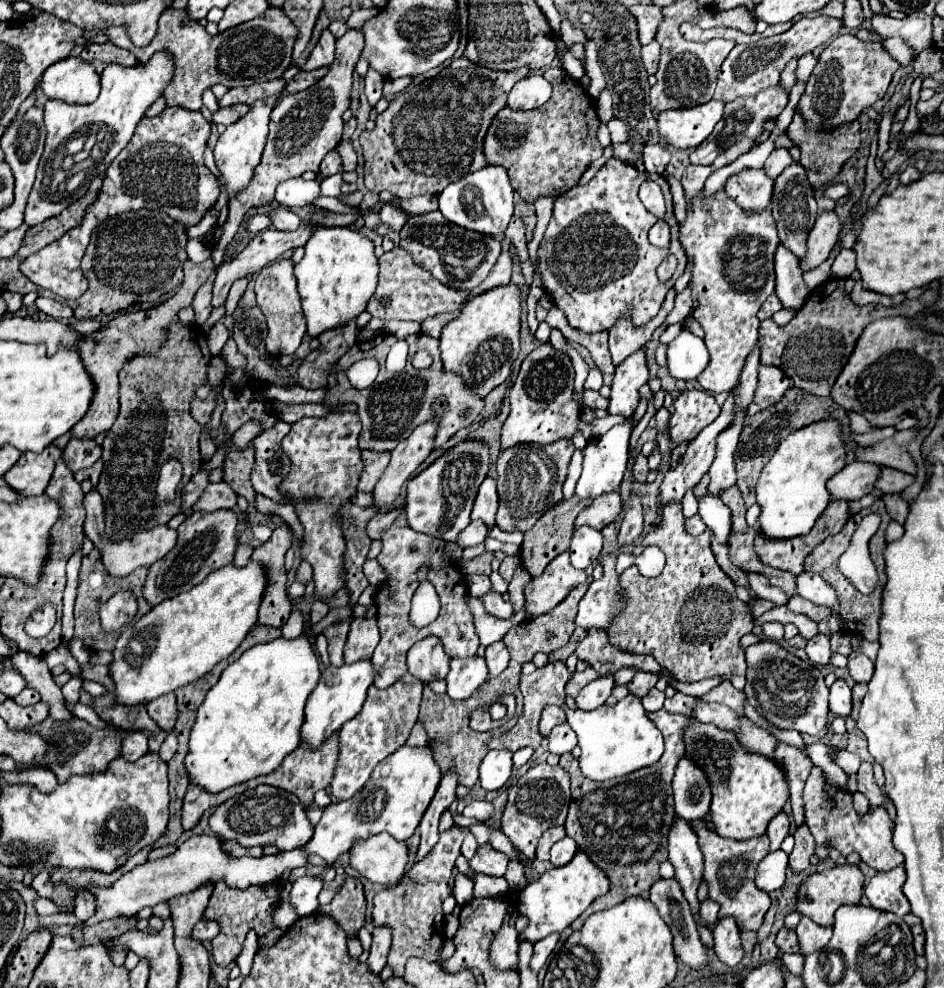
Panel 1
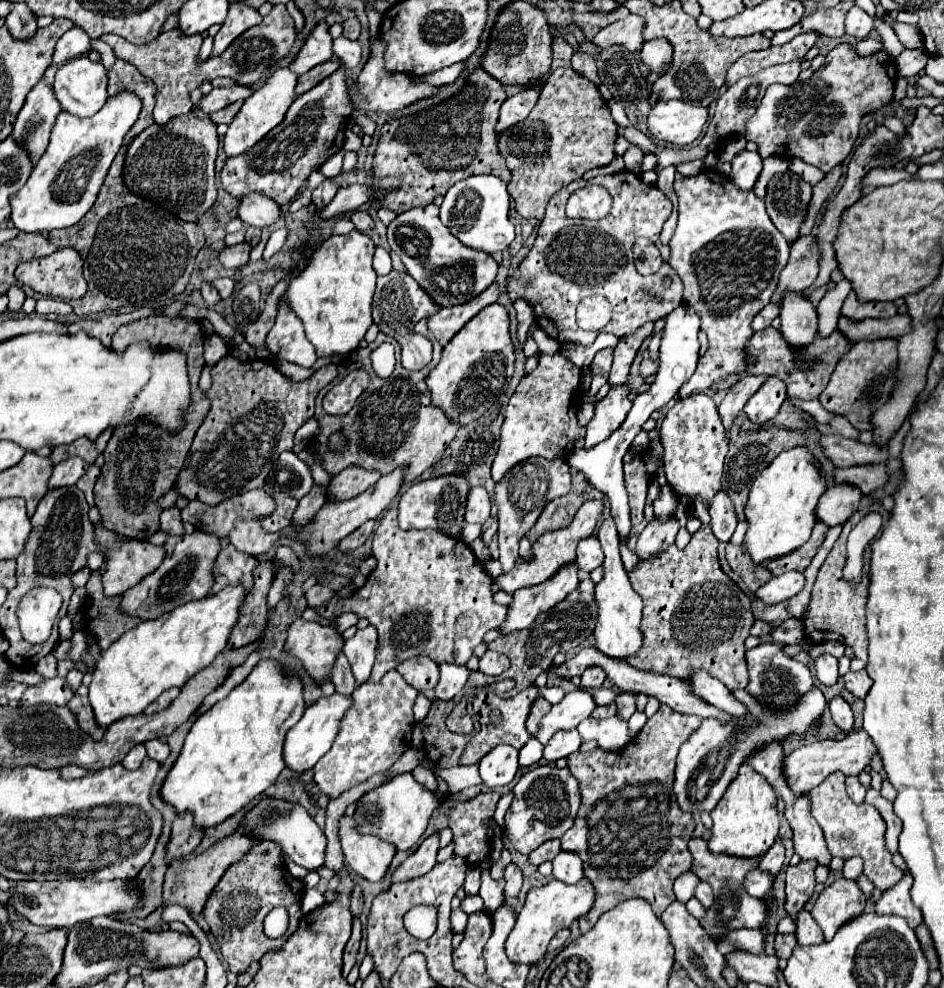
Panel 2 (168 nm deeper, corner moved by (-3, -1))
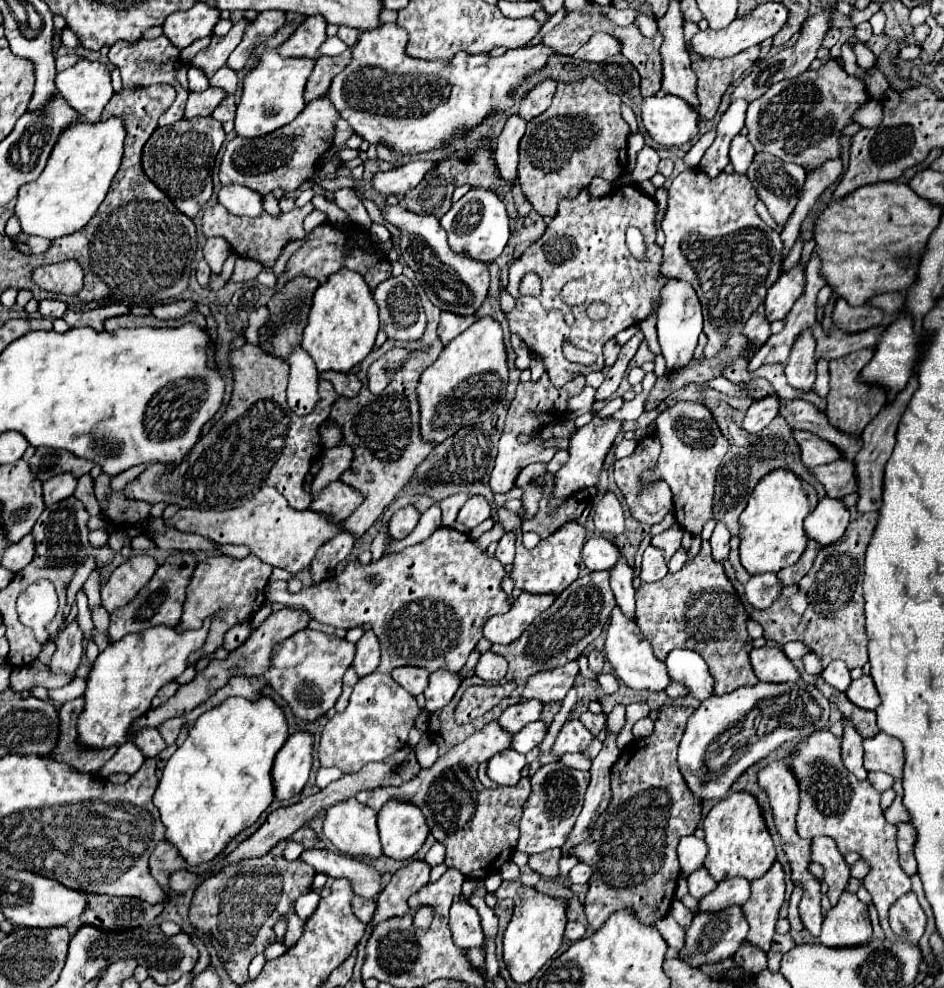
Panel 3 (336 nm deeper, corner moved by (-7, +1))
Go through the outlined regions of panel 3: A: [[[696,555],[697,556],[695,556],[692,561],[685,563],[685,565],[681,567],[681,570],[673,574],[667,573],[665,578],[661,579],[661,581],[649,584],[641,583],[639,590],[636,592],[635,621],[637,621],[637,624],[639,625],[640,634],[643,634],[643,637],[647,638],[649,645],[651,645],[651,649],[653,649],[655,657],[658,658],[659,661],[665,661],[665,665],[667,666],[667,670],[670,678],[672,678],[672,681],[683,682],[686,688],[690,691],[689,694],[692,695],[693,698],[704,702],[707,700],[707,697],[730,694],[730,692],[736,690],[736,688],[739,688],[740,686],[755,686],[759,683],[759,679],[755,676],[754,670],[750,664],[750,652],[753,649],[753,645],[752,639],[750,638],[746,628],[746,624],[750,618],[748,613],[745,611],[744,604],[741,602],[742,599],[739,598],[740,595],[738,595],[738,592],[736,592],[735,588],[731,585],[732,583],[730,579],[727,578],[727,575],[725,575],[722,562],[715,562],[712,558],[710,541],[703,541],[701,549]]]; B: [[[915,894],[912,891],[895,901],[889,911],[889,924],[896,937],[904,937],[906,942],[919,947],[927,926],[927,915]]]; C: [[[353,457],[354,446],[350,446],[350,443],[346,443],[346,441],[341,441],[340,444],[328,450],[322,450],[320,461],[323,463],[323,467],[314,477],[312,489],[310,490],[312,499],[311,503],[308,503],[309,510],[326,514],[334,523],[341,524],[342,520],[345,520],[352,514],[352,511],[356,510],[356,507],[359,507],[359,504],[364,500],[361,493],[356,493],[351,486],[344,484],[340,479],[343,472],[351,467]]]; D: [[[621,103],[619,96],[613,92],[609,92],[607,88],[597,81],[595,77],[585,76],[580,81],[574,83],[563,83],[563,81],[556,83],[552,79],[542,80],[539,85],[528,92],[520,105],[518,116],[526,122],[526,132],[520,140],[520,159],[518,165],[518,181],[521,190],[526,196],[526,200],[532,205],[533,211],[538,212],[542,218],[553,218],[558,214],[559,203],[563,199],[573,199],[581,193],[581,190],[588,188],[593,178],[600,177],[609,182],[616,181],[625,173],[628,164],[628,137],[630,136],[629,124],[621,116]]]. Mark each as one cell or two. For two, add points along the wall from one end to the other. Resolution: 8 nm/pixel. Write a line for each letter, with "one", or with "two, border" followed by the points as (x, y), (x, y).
A: two, border (664, 660), (676, 648), (693, 649), (706, 664), (713, 681), (711, 691), (714, 694)
B: one
C: two, border (339, 479), (330, 481), (312, 495)
D: two, border (557, 83), (550, 104), (539, 115), (535, 115), (526, 123)

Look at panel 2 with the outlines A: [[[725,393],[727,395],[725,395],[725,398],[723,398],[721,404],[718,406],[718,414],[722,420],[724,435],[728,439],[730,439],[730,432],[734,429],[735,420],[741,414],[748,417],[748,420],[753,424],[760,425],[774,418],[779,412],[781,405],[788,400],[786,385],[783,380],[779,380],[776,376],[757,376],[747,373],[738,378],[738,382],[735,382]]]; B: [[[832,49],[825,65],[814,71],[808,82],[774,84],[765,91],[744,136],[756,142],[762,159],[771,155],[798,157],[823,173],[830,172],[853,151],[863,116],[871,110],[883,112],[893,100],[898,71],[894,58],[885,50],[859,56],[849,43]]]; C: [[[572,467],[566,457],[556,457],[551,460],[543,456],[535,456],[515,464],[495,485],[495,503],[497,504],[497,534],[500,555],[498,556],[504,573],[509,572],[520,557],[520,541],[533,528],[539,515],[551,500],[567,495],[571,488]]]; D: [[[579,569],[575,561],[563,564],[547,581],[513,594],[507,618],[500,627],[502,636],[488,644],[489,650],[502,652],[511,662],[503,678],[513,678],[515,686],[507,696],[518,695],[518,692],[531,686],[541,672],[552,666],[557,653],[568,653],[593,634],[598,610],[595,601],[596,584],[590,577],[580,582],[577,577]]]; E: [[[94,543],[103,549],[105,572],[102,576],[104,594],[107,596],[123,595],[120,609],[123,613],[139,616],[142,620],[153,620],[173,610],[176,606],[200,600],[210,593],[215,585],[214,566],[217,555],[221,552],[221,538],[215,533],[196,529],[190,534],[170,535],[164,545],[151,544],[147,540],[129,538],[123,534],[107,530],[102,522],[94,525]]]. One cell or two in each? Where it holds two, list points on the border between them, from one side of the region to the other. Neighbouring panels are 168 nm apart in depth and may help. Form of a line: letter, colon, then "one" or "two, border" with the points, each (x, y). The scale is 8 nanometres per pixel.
A: two, border (767, 378), (747, 400), (742, 408), (743, 413)
B: one
C: one
D: two, border (580, 582), (559, 603), (543, 611), (529, 627), (508, 631), (502, 635)
E: two, border (164, 545), (165, 553), (160, 563), (137, 583), (129, 587), (123, 594)

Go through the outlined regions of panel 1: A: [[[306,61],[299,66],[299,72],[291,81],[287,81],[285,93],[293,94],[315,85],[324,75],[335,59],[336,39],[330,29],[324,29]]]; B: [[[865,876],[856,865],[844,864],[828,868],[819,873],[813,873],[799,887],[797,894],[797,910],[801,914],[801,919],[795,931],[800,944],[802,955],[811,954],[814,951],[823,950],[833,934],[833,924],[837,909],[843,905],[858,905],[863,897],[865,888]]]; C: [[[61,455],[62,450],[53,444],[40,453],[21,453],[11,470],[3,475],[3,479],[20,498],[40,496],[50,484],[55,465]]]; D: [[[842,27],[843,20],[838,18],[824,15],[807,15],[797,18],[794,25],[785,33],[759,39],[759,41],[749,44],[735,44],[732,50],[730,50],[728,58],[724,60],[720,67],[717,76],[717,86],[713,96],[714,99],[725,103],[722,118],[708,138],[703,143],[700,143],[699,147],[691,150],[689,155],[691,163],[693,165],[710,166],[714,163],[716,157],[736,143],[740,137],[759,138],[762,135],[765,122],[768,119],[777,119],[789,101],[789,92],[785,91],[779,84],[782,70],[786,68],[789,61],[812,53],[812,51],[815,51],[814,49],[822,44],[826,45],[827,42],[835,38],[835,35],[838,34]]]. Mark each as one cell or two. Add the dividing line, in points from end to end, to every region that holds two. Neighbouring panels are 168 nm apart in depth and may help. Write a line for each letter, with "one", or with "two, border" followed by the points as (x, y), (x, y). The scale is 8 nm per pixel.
A: two, border (327, 68), (319, 66), (313, 70), (299, 72)
B: two, border (801, 916), (808, 916), (823, 926), (832, 926)
C: one
D: two, border (778, 84), (758, 90), (751, 95), (736, 97), (725, 104)

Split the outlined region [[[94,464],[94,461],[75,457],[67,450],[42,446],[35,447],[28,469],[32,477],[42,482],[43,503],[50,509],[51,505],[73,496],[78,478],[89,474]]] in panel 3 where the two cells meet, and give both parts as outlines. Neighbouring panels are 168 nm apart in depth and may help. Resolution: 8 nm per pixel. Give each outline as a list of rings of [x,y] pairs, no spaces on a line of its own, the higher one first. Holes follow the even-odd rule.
[[[42,446],[35,447],[35,454],[28,461],[28,469],[31,470],[32,477],[44,483],[59,473],[70,473],[78,479],[89,474],[94,464],[94,461],[75,457],[67,450]]]
[[[59,473],[42,483],[43,503],[46,509],[73,496],[77,483],[78,479],[72,477],[70,473]]]

